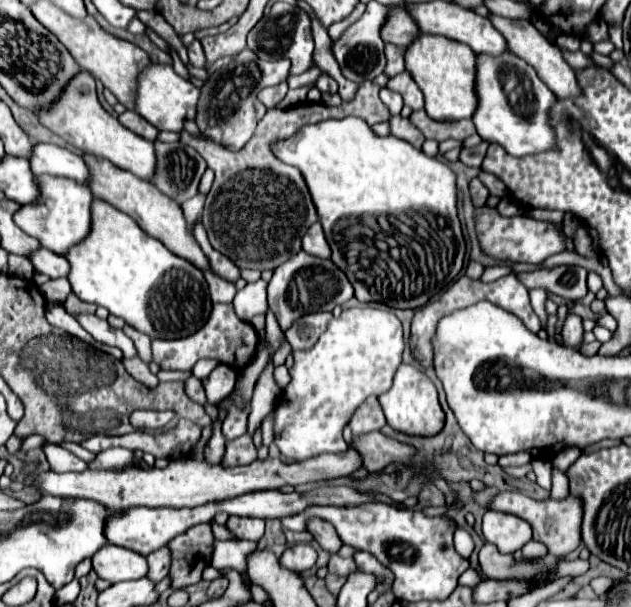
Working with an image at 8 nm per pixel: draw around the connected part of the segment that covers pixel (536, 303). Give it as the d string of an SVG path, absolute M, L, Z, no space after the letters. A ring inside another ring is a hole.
M532 289L529 291L531 306L539 318L541 318L542 328L546 329L548 315L545 311L545 301L547 299L547 292L544 289Z

